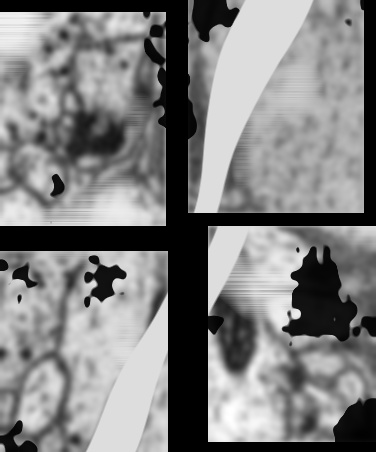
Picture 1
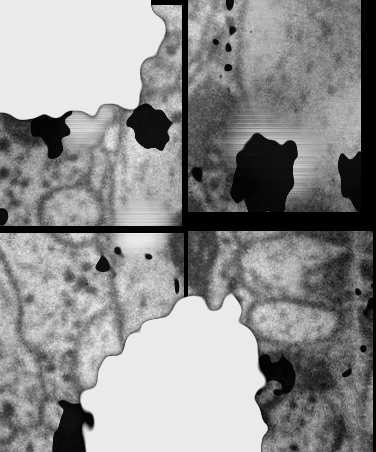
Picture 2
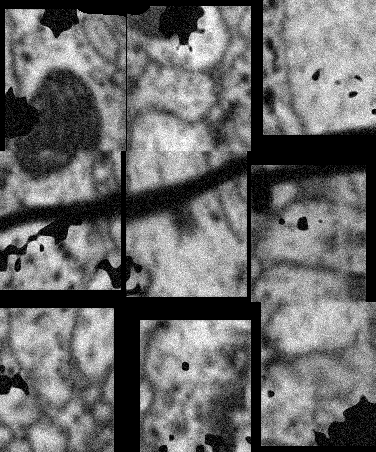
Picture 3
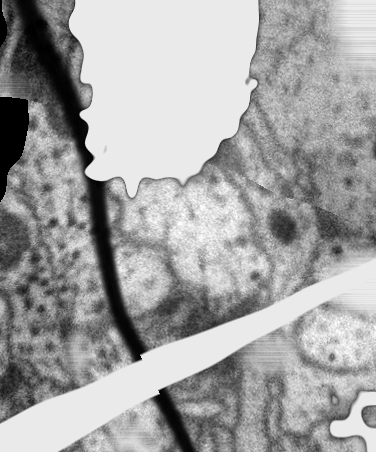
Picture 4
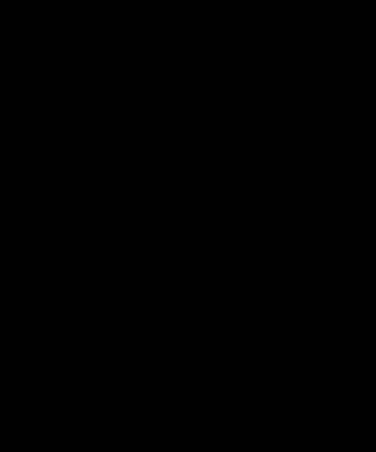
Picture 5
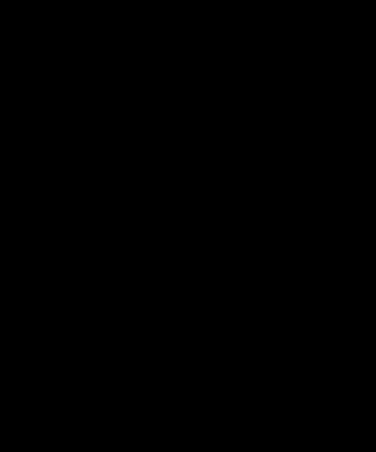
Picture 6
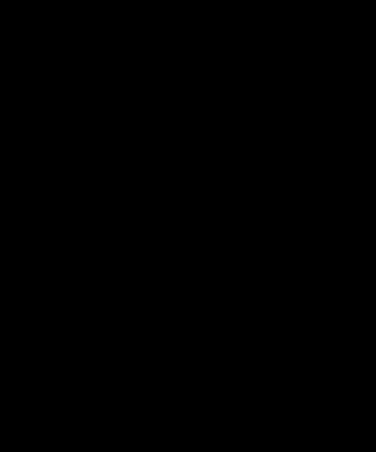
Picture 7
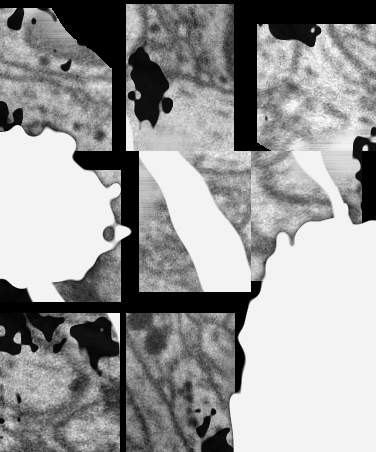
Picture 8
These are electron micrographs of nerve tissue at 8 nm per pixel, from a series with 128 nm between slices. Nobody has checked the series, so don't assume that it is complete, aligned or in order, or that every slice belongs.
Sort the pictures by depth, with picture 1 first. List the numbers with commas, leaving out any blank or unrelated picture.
1, 2, 3, 4, 8

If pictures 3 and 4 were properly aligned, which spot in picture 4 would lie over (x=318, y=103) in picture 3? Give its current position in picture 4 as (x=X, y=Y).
(x=266, y=103)

